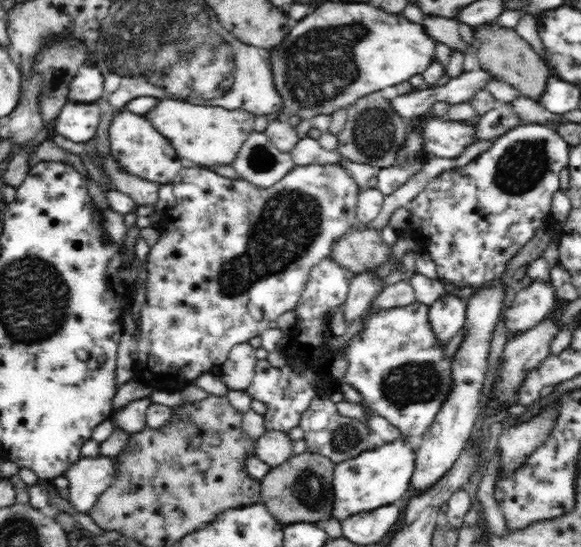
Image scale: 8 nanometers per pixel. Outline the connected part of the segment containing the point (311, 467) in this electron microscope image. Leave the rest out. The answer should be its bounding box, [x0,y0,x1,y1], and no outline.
[261,453,335,524]

